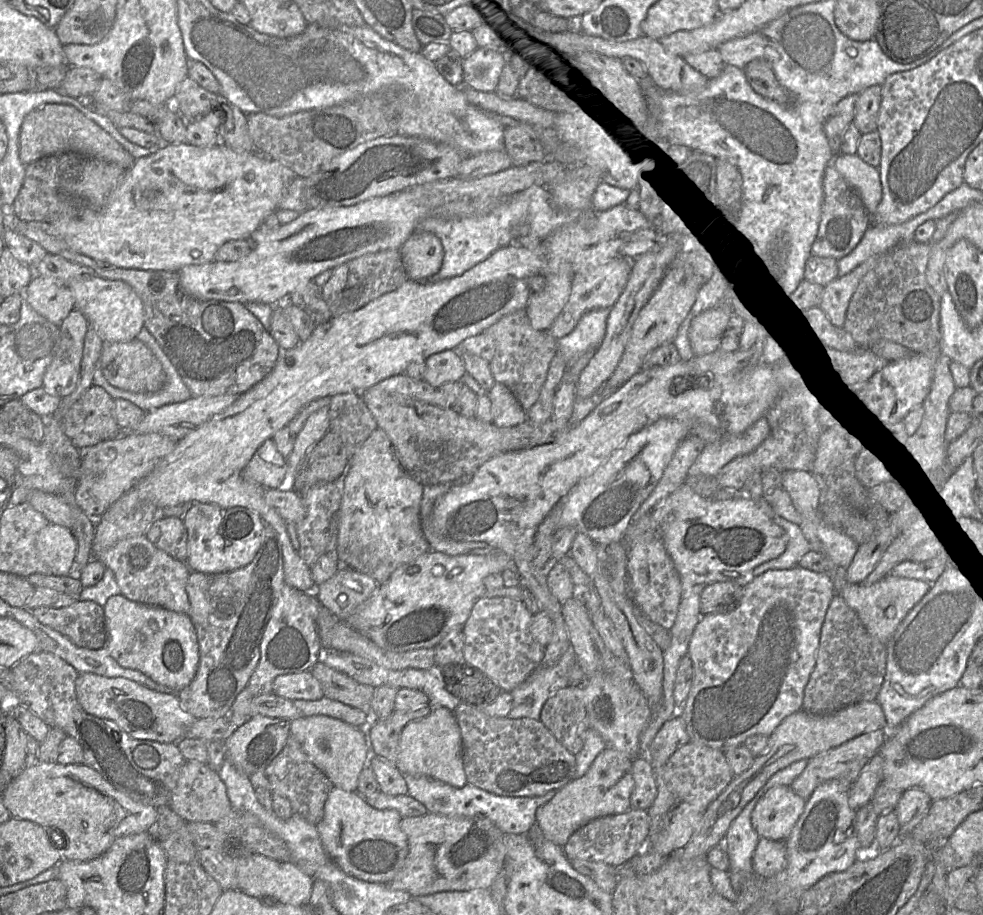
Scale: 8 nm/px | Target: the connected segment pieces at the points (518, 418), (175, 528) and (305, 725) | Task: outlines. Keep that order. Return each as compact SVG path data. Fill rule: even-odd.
M496 382L488 392L488 397L492 403L492 422L497 427L514 427L528 419L527 411L521 406L511 389L505 384Z
M163 517L147 529L145 537L157 548L181 562L187 559L187 530L182 518Z
M312 715L291 720L290 735L299 742L309 760L335 787L347 792L356 792L359 774L368 766L371 756L370 743L362 729L339 719Z

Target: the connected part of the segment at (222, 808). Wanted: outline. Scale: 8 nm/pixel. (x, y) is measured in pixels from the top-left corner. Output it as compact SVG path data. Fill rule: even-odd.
M188 760L182 766L169 807L187 822L216 823L232 811L226 786L218 773L208 764L195 760Z

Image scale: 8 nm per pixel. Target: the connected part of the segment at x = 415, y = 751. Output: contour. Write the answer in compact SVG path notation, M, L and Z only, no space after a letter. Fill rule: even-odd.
M435 707L429 716L404 727L395 765L403 775L427 776L457 788L468 783L463 767L461 733L453 712Z

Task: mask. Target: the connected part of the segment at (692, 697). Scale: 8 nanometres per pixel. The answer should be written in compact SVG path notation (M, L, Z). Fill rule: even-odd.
M798 566L789 570L768 571L743 586L741 601L733 611L705 615L696 626L688 648L688 656L692 659L694 667L693 684L687 700L677 714L685 721L689 742L721 751L743 745L744 741L752 735L769 736L786 717L802 710L805 687L816 665L821 628L827 609L836 594L833 582L826 573L815 573Z

